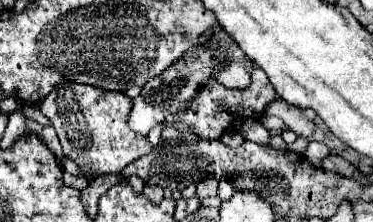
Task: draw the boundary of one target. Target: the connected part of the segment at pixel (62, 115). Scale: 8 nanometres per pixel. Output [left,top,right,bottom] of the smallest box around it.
[38,82,152,180]

